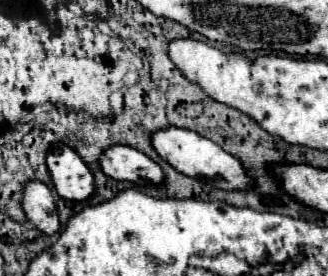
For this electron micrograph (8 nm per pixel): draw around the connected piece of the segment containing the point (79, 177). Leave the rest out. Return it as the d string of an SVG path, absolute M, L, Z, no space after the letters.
M63 143L51 145L47 167L57 193L69 201L85 201L95 193L95 181L83 159Z

